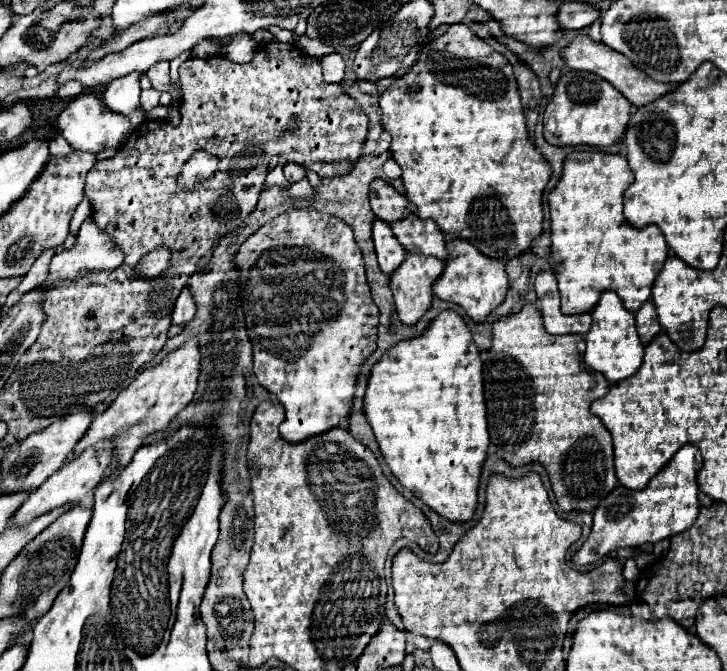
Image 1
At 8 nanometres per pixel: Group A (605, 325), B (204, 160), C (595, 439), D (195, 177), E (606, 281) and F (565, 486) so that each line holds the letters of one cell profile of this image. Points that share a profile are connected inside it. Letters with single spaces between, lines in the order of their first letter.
A
B D
C F
E

